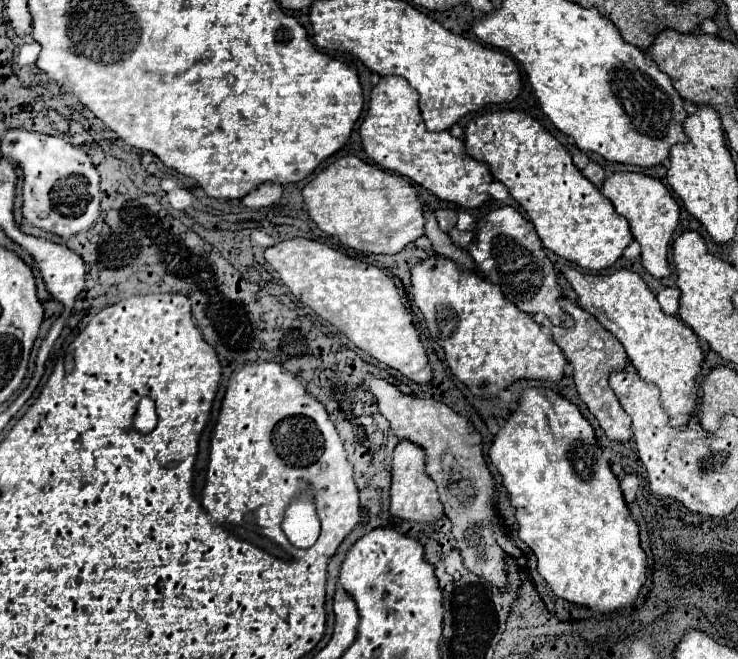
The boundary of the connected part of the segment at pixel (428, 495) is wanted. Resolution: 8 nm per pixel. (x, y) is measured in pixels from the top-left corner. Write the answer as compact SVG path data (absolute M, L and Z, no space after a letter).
M400 441L394 449L392 461L392 489L390 489L390 515L416 523L436 523L444 517L436 483L424 473L424 451L410 441Z

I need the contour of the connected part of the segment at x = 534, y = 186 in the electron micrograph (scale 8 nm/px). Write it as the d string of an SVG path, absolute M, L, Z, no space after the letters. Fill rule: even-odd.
M494 111L480 113L466 125L466 153L482 163L486 163L496 181L504 183L510 195L520 203L530 221L534 223L546 249L558 257L576 263L582 269L602 271L612 267L632 243L632 233L628 221L614 211L614 205L594 187L572 163L570 153L564 145L552 137L536 119L524 115L522 111Z

